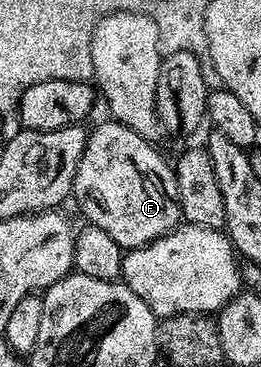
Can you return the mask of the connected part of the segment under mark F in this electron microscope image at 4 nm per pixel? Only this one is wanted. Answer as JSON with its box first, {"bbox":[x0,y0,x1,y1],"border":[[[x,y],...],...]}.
{"bbox":[73,122,181,247],"border":[[[106,122],[90,128],[85,153],[81,153],[81,161],[77,165],[73,203],[79,206],[80,213],[87,218],[84,220],[90,226],[105,229],[105,233],[109,233],[109,237],[113,237],[119,247],[140,247],[169,234],[181,222],[175,168],[169,159],[167,163],[166,157],[155,148],[158,146],[152,140],[133,133],[133,129],[120,123]]]}

